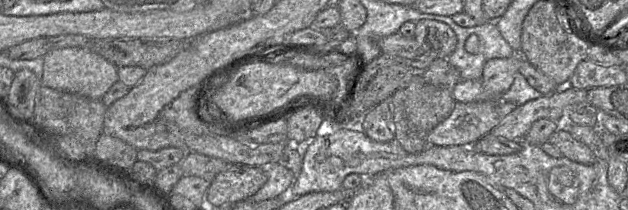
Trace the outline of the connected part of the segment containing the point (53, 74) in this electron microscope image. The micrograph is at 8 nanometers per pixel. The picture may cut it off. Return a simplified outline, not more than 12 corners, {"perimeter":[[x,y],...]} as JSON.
{"perimeter":[[89,47],[50,49],[41,85],[101,100],[118,67]]}

